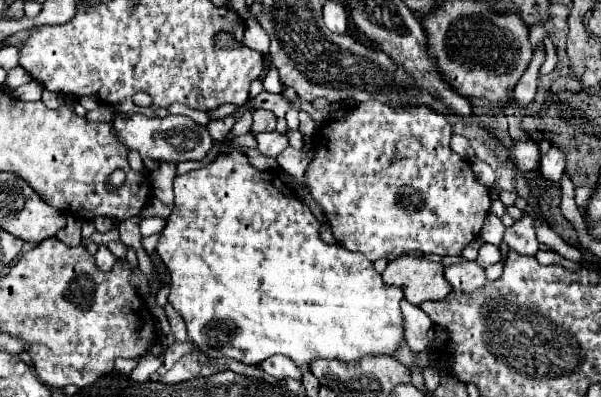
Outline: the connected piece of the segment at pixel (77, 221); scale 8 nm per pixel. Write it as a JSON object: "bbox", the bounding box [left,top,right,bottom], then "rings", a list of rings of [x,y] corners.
{"bbox":[55,213,83,247],"rings":[[[69,213],[69,215],[67,215],[67,227],[65,227],[63,231],[59,231],[55,237],[57,237],[59,241],[63,241],[65,245],[69,245],[69,247],[81,245],[81,223],[83,223],[81,217]]]}

